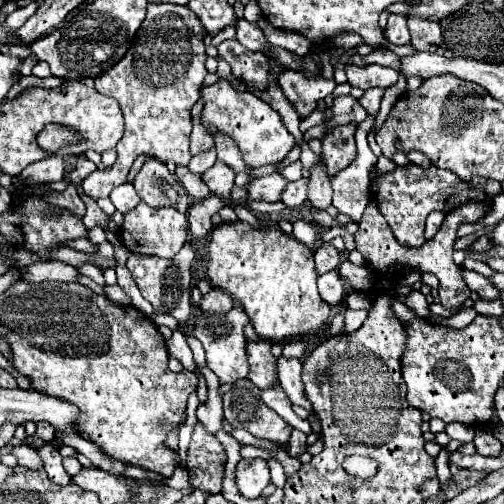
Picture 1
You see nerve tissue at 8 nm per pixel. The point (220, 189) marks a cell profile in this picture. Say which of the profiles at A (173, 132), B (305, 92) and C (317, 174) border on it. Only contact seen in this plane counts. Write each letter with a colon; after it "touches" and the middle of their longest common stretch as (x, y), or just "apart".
A: apart
B: apart
C: apart

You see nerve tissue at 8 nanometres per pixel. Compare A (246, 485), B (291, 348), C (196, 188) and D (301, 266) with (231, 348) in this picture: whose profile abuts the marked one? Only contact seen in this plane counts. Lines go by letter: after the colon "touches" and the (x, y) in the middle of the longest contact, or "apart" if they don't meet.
A: apart
B: apart
C: apart
D: touches (244, 310)

